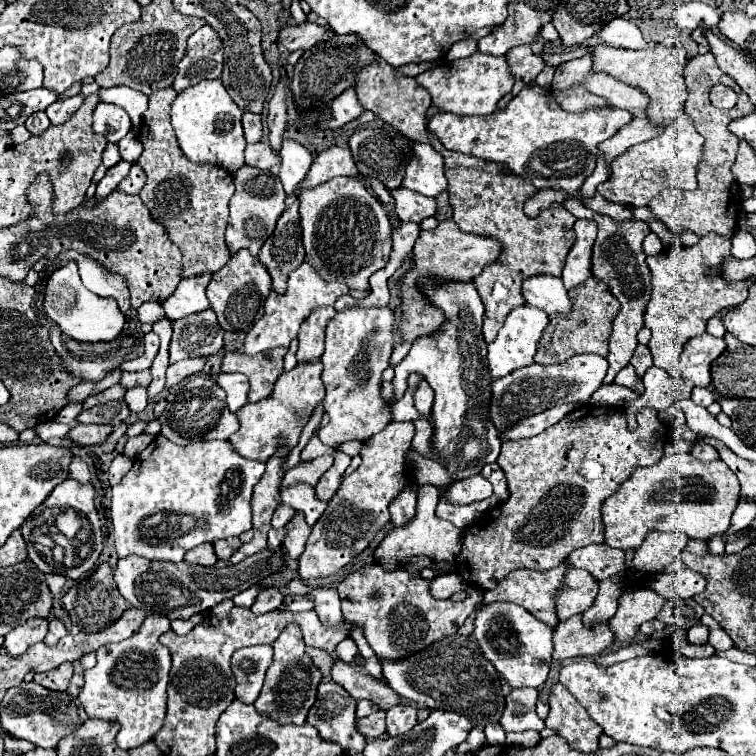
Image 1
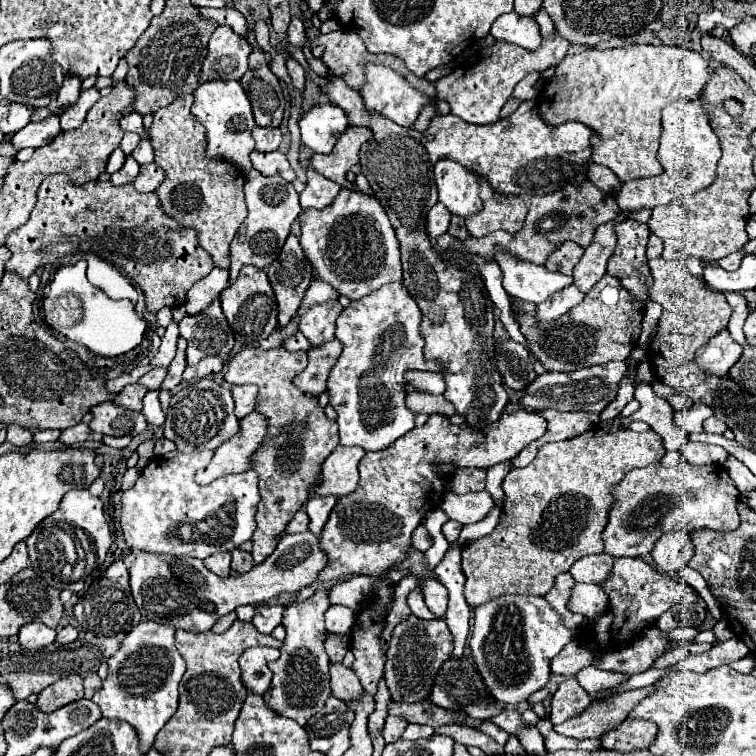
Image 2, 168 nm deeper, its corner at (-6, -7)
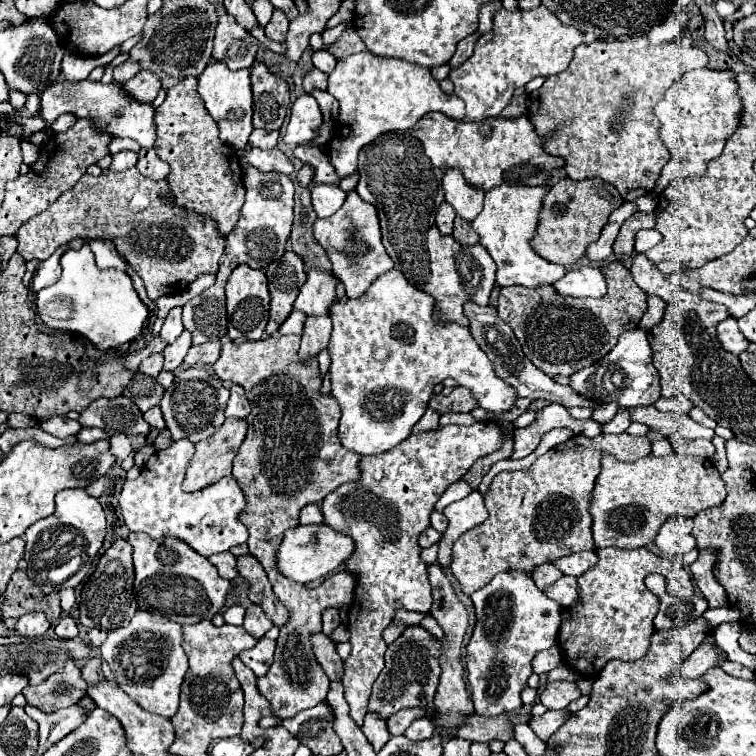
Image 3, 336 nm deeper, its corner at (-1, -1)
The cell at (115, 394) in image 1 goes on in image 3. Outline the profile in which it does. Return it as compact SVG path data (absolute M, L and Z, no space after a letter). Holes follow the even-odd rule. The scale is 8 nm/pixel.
M137 371L131 383L125 387L123 395L127 395L141 411L147 411L153 405L159 405L163 397L163 387L153 377L147 377Z

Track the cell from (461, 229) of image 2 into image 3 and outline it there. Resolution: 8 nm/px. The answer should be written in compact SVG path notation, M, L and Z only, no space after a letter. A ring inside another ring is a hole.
M457 217L455 227L453 227L453 239L457 239L463 245L475 245L479 241L479 235L475 235L475 231L473 231L469 221Z

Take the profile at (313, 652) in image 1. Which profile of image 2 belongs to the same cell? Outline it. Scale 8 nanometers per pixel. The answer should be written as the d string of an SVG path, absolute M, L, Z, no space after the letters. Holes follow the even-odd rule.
M330 635L330 637L326 639L326 653L330 655L330 661L332 661L332 663L340 663L348 649L350 649L350 637Z

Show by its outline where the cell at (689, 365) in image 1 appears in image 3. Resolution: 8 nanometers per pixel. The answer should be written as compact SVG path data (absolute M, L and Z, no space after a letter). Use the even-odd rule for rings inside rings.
M729 317L717 325L717 335L719 335L721 347L733 355L739 355L749 345L745 335L737 327L737 319L733 319L733 317Z

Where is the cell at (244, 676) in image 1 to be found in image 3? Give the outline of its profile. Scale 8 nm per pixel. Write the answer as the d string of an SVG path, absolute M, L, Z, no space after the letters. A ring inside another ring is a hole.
M261 637L255 647L241 651L241 653L239 653L239 659L241 659L257 677L261 677L261 675L267 673L267 669L269 669L271 663L273 663L273 651L275 651L275 641L271 641L271 639L267 639L267 637Z

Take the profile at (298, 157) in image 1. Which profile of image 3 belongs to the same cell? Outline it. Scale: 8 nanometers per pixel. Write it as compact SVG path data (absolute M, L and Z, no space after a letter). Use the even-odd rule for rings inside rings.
M309 183L313 209L317 217L329 217L333 215L345 201L345 193L337 185L323 185L323 183Z

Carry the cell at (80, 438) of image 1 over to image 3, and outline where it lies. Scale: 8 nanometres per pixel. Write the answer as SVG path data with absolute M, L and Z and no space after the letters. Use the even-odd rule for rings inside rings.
M53 417L49 421L43 421L41 429L51 433L51 435L55 435L55 437L67 439L67 437L77 435L81 431L81 425L79 425L79 421L73 421L69 417Z

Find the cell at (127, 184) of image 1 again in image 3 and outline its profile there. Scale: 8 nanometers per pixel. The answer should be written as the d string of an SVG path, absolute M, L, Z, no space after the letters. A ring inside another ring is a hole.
M141 149L139 151L137 169L141 171L141 175L145 175L149 179L165 179L169 173L169 165L157 157L155 149Z

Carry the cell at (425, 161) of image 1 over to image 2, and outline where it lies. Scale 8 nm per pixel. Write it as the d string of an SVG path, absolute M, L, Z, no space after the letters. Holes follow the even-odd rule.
M440 159L434 167L438 199L460 217L470 217L482 209L478 177L452 159Z

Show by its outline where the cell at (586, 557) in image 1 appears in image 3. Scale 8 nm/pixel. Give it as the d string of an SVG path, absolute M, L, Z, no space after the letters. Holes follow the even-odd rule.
M591 549L591 551L583 551L583 553L573 553L573 555L567 555L567 557L561 557L555 561L555 565L563 571L563 575L573 575L573 577L579 577L583 575L587 569L595 567L597 563L597 551Z

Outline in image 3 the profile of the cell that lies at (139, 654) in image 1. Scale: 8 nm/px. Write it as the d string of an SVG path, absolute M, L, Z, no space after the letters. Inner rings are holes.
M137 611L127 627L111 631L101 645L101 657L115 673L115 683L139 707L161 717L173 717L179 707L181 681L187 673L187 655L181 647L181 625L159 613Z

